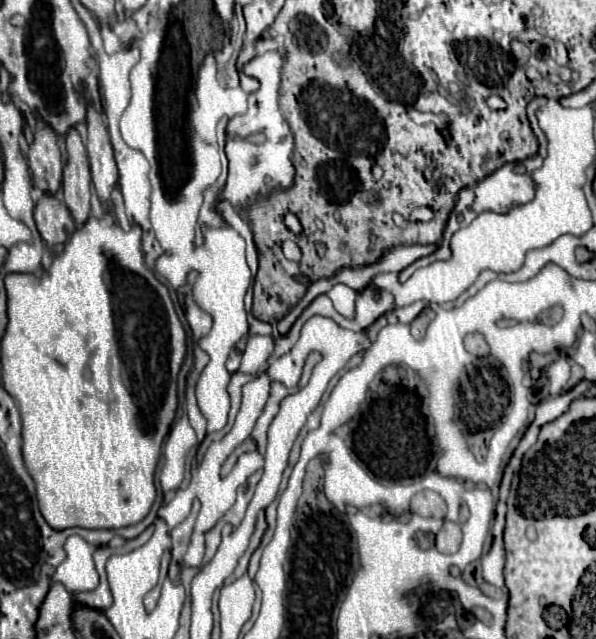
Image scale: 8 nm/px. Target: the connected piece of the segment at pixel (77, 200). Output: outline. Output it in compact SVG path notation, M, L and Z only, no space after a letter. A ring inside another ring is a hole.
M76 127L64 135L66 163L62 173L62 201L80 227L90 217L90 165Z

